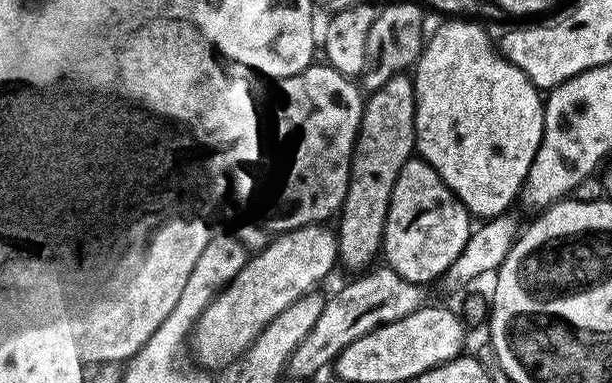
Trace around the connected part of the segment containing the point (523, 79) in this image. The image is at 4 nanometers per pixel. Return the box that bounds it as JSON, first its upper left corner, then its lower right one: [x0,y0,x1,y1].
[413,18,544,218]

